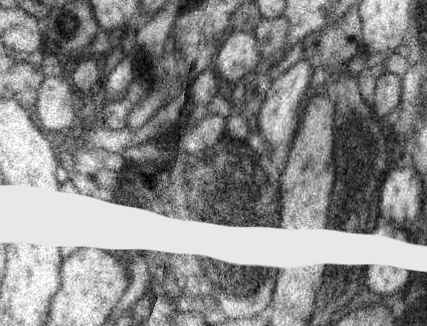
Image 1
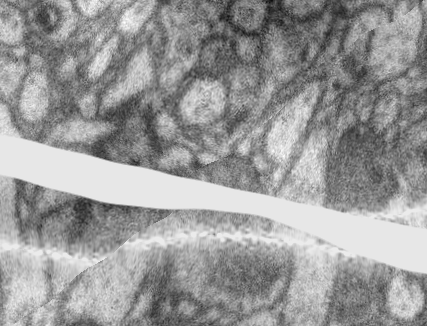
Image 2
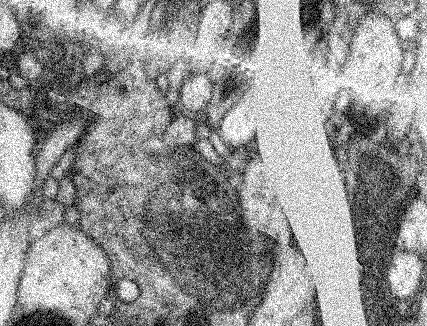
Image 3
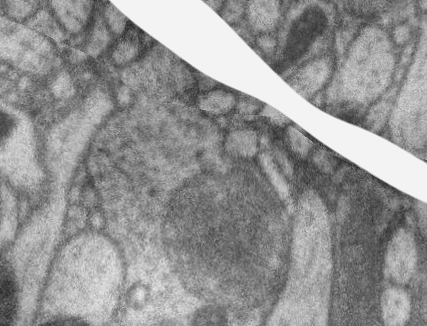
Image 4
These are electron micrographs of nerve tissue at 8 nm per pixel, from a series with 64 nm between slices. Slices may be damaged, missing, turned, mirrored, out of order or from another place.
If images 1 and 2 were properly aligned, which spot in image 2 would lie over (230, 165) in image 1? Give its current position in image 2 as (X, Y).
(230, 177)

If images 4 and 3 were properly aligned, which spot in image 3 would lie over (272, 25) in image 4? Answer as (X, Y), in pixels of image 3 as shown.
(219, 39)

